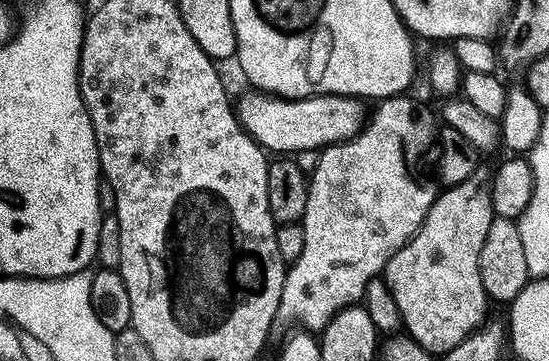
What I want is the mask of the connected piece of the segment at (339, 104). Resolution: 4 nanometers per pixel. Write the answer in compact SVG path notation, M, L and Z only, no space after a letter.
M253 88L247 89L242 99L237 99L236 113L242 129L274 156L298 156L301 150L321 151L335 142L347 142L362 133L368 121L368 106L361 97L352 94L314 94L310 98L280 98Z

